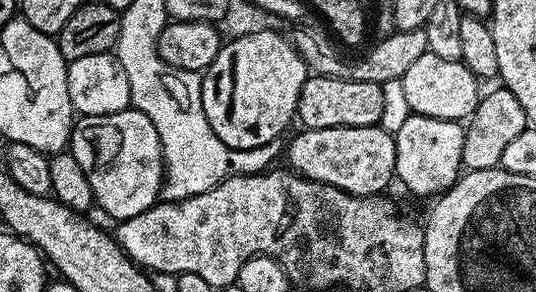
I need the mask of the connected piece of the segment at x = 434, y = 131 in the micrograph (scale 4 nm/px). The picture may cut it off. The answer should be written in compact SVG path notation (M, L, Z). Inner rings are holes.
M412 113L398 127L394 134L396 139L396 172L397 182L401 181L412 193L420 197L435 198L448 190L462 175L462 143L465 126L458 121L430 119L426 115Z

